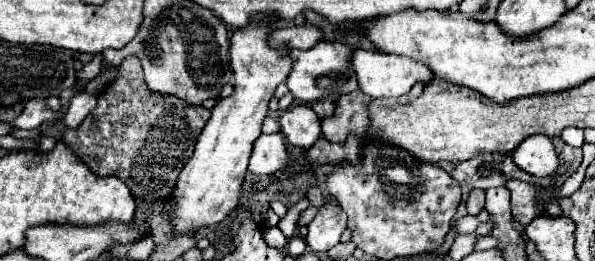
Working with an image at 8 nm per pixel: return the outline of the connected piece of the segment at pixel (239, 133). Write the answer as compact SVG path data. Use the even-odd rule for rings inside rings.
M260 19L260 23L252 23L252 27L236 29L230 39L234 91L226 99L216 101L212 117L202 129L192 159L180 171L174 197L166 203L166 207L170 207L172 211L170 223L176 227L176 233L216 225L240 205L242 183L252 155L252 147L262 135L262 123L268 117L268 101L272 99L276 87L286 81L288 71L292 69L290 47L284 47L284 51L268 47L270 33L272 25Z

